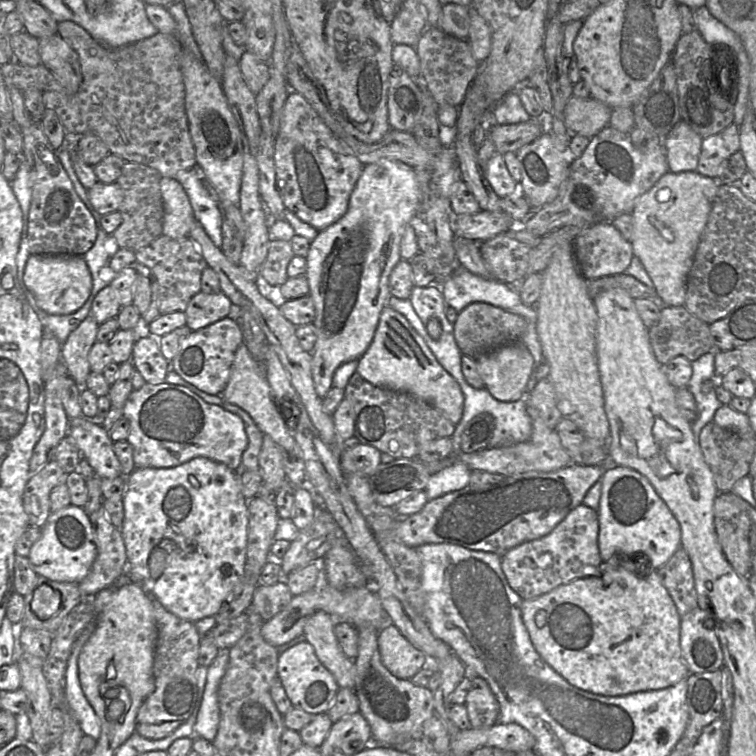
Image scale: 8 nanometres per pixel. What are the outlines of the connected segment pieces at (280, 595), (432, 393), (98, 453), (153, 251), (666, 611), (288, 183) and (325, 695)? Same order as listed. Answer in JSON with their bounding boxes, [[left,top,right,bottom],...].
[[250,579,292,621],[356,305,464,425],[67,416,121,479],[136,235,208,315],[522,554,690,696],[274,91,365,231],[277,641,340,715]]

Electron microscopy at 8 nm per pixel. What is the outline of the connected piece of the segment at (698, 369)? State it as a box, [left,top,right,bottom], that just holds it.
[687,349,723,439]

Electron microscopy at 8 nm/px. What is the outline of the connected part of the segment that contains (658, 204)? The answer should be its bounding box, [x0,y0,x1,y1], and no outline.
[630,170,718,306]

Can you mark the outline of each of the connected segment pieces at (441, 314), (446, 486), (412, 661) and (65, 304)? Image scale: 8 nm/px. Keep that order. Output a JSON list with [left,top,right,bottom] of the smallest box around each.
[[409,285,454,334],[424,463,472,500],[378,623,429,680],[23,254,93,315]]

